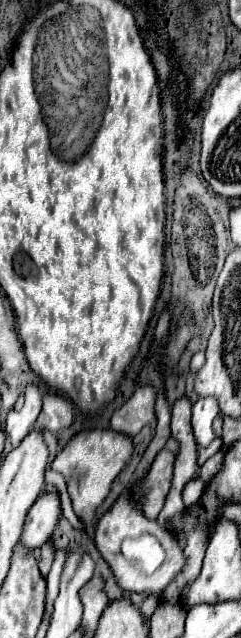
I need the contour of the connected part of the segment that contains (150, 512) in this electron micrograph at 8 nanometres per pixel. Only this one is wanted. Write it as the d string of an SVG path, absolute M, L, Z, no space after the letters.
M164 448L157 454L151 470L147 472L142 488L142 511L149 519L156 520L164 506L171 487L175 457Z

